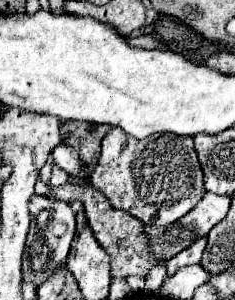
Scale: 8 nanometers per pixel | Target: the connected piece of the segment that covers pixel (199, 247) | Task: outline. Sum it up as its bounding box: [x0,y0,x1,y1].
[167,238,207,278]

